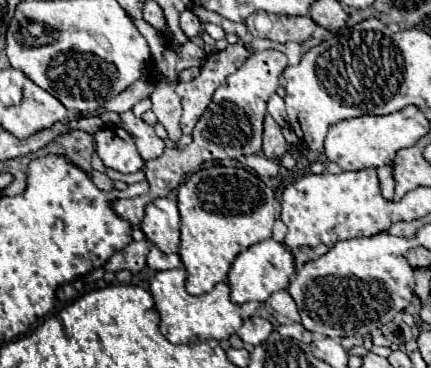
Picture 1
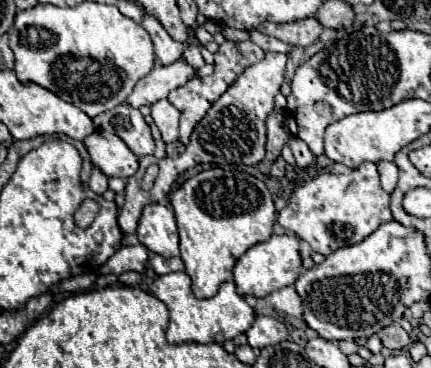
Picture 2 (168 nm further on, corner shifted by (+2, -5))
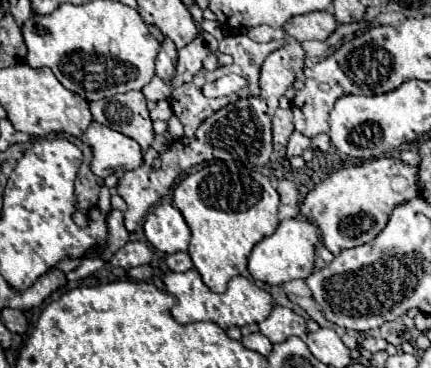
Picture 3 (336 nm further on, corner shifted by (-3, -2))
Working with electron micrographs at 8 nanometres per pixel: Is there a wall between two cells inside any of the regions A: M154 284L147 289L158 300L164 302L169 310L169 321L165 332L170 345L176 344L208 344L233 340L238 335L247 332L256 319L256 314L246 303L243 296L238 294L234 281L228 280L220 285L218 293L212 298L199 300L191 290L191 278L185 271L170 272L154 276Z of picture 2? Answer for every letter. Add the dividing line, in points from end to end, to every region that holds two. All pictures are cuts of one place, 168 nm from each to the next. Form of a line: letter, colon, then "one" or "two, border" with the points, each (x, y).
A: one

